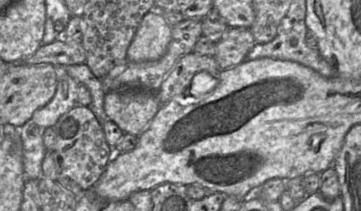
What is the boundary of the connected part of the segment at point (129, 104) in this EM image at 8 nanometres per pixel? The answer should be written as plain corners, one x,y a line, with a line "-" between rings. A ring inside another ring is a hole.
122,89
106,92
104,95
105,117
114,122
124,134
139,136
148,127
159,110
157,94
140,89

